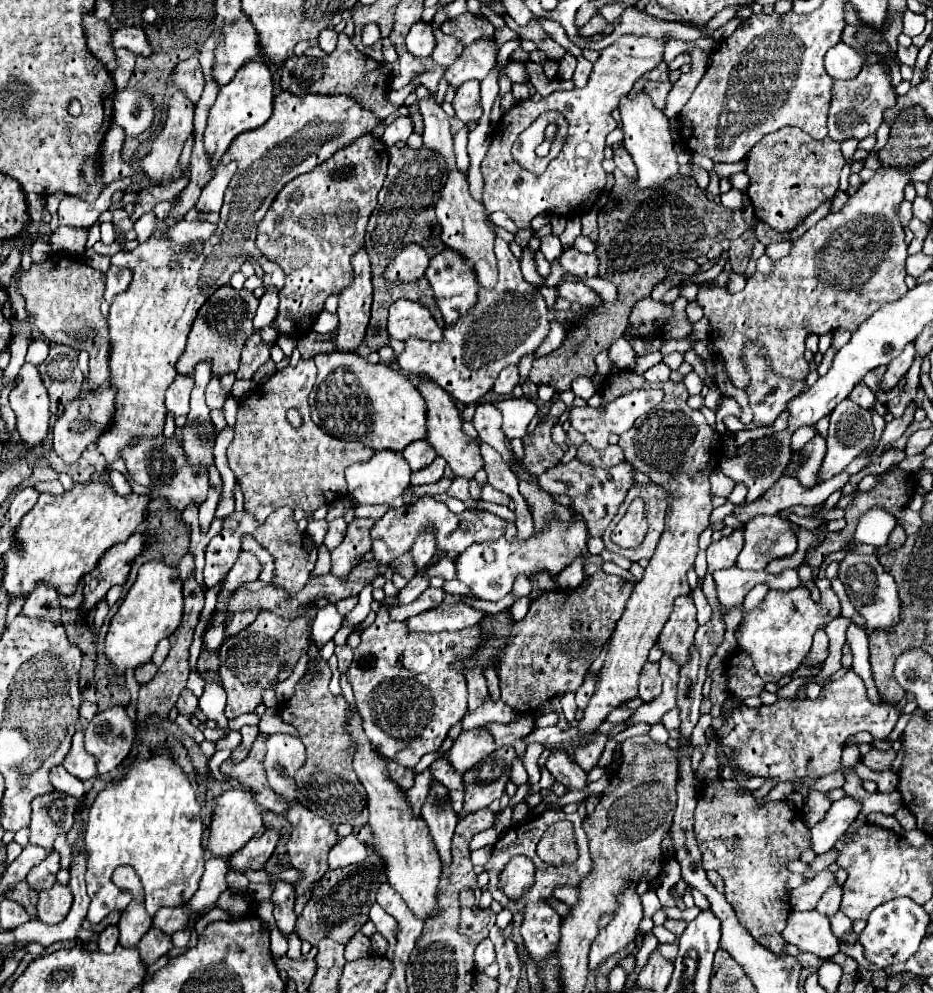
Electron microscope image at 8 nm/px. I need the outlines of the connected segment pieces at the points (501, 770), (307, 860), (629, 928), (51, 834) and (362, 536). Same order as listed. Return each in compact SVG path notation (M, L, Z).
M501 747L483 761L479 761L475 769L469 769L463 775L465 803L461 813L457 813L459 819L467 817L469 813L475 813L477 809L489 807L495 799L503 795L505 785L509 781L509 765L515 757L517 755L513 747Z
M291 803L285 817L293 825L293 833L291 833L291 839L287 843L291 867L295 867L301 873L301 879L297 883L293 883L293 887L295 887L297 895L305 895L313 887L313 883L319 881L327 873L327 869L329 869L327 853L339 843L339 835L337 835L337 831L333 829L333 825L327 819L317 817L315 813L311 813L309 809L305 809L299 803Z
M627 883L617 901L619 909L615 909L613 919L609 921L607 927L599 929L599 935L591 943L591 953L589 953L591 971L595 971L599 963L603 963L613 953L625 949L635 939L639 921L643 919L643 905L637 895L635 883Z
M51 791L45 793L43 797L35 797L31 801L31 837L29 843L53 849L53 841L59 833L67 833L73 825L73 815L79 805L79 799L61 793L61 791Z
M353 519L347 525L347 535L343 543L331 551L333 567L331 573L339 579L347 579L351 569L361 563L361 557L371 551L369 529L373 529L373 519Z

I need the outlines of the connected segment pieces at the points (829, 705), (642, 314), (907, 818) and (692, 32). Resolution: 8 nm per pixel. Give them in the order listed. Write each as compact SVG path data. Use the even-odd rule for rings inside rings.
M847 671L845 677L823 685L819 699L777 699L773 705L747 707L739 705L725 713L725 725L717 729L723 753L733 769L743 771L747 777L763 777L775 781L795 779L821 779L841 769L843 774L854 770L861 780L877 784L878 791L897 789L899 776L891 770L875 772L858 762L854 767L842 767L841 751L845 741L859 731L869 731L875 739L885 739L901 715L899 707L875 707L865 693L859 675Z
M645 297L633 307L629 315L627 335L639 337L647 333L659 333L661 325L667 321L669 315L671 315L669 305L663 305L663 301L653 301L651 297Z
M905 807L898 809L894 817L898 820L904 831L910 831L916 828L915 816Z
M635 5L625 7L621 13L621 23L613 31L613 35L608 35L603 40L586 44L583 49L595 50L601 52L603 49L617 41L623 35L641 35L641 37L651 37L651 39L683 39L683 41L695 41L701 35L713 35L717 27L723 23L731 21L737 17L739 5L723 9L719 15L715 15L707 27L691 27L691 25L681 25L665 19L657 19L653 15L647 15L645 11L639 11Z

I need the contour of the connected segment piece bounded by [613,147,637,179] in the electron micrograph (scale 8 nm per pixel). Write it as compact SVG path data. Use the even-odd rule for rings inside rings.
M625 147L613 149L613 161L615 161L615 165L617 165L629 179L637 177L637 173L635 173L635 163L631 161L631 155L627 153Z

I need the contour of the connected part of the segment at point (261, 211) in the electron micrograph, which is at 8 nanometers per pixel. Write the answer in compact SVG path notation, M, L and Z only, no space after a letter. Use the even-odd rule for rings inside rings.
M289 91L281 93L273 103L271 119L265 125L261 125L259 129L245 131L239 137L235 137L235 141L229 145L227 153L221 157L223 165L235 161L237 171L235 171L235 175L233 175L233 179L225 191L225 201L223 201L223 207L219 211L221 217L217 221L217 231L207 241L203 241L201 253L189 253L185 249L181 249L177 253L173 247L173 241L167 237L167 231L177 221L181 221L187 211L191 211L195 207L195 201L199 201L199 193L201 193L203 185L207 185L207 181L211 179L211 173L215 173L215 169L211 169L211 161L203 149L203 135L199 131L195 133L195 147L193 147L193 155L191 155L191 181L181 191L179 201L173 205L169 217L155 225L155 231L147 243L141 243L133 251L119 251L117 255L111 257L111 264L118 267L129 267L133 271L133 281L127 287L127 291L123 291L121 295L117 295L113 299L111 311L109 311L109 337L111 337L111 359L109 359L111 377L109 377L109 383L117 389L117 395L115 395L117 411L115 411L113 425L97 439L97 449L105 455L107 465L113 459L117 459L121 449L125 445L133 443L137 437L141 437L141 435L155 437L155 435L163 433L163 423L165 423L165 415L167 415L163 397L165 397L167 387L177 377L175 363L177 363L179 355L185 351L187 335L189 335L191 325L197 317L197 311L209 299L211 293L215 293L221 285L229 283L231 275L237 271L237 267L241 267L241 263L245 261L247 255L255 255L257 259L261 257L257 247L255 247L257 225L265 217L271 203L275 201L279 189L283 189L283 185L287 185L295 177L315 169L315 165L321 165L323 161L331 159L339 149L347 147L351 141L371 133L379 123L383 123L383 121L377 119L369 109L363 109L361 105L357 105L357 101L353 97L347 97L347 95L303 95L303 97L297 97Z

